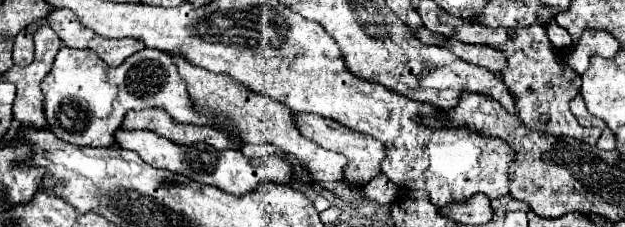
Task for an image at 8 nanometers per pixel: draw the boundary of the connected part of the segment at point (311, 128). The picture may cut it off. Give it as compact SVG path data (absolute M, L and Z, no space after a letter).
M296 113L294 123L304 137L308 137L316 145L330 149L330 151L336 151L348 159L348 165L344 167L344 177L346 177L344 181L346 183L350 181L350 185L364 187L372 177L376 177L380 173L380 161L384 157L384 145L380 141L376 141L374 137L366 137L364 133L354 133L352 129L338 125L338 121L330 121L326 117L318 117L314 113Z

